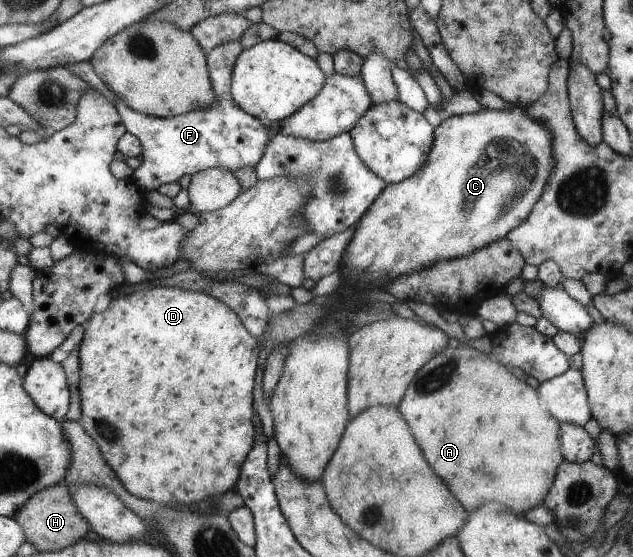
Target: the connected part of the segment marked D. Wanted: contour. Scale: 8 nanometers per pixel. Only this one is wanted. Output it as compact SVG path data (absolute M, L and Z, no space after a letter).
M145 285L142 289L129 294L114 296L108 307L101 313L93 313L85 324L85 334L80 344L80 391L84 410L80 423L84 425L89 436L101 444L107 462L115 468L120 480L127 484L129 492L139 498L149 498L155 502L177 502L177 504L197 504L205 498L225 494L227 490L235 490L240 479L243 462L247 454L255 446L255 408L253 408L253 390L257 386L257 364L261 352L260 339L254 337L245 326L241 317L222 300L205 292L193 292L179 287L161 285Z

